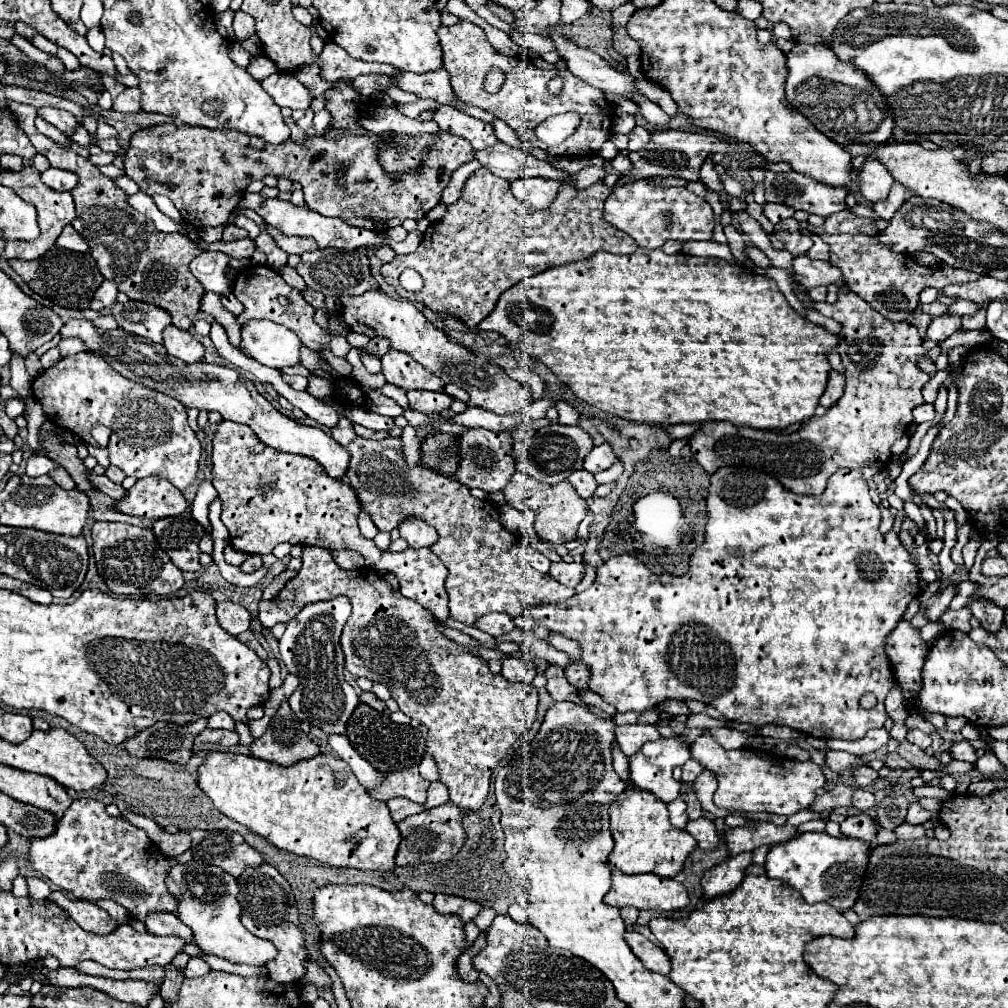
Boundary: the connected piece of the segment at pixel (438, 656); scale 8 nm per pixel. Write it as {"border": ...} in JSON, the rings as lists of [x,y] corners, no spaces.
{"border":[[[304,547],[302,551],[302,569],[294,579],[286,583],[286,587],[278,593],[278,597],[270,601],[260,601],[258,619],[264,627],[272,629],[276,623],[288,623],[296,617],[296,613],[314,601],[334,599],[336,595],[346,595],[352,603],[352,615],[344,625],[340,645],[346,659],[346,669],[354,677],[368,677],[370,681],[384,683],[392,699],[400,705],[400,711],[412,719],[418,719],[428,727],[428,755],[436,761],[440,771],[440,783],[448,787],[450,803],[454,803],[466,815],[472,811],[480,811],[488,789],[490,777],[498,763],[508,755],[510,747],[532,727],[536,721],[536,705],[538,705],[538,689],[526,683],[512,683],[502,675],[494,675],[488,669],[488,663],[482,657],[474,657],[464,651],[458,643],[450,641],[440,633],[434,625],[434,617],[428,609],[422,609],[418,601],[402,597],[394,593],[390,585],[374,571],[374,569],[360,569],[348,571],[342,569],[330,549],[324,547]]]}

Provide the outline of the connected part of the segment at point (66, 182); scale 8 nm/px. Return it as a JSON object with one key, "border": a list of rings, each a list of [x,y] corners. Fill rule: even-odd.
{"border":[[[50,167],[48,171],[42,173],[42,181],[56,189],[56,191],[72,191],[78,183],[78,177],[74,173],[68,173],[68,171],[62,171],[62,169],[54,169]]]}

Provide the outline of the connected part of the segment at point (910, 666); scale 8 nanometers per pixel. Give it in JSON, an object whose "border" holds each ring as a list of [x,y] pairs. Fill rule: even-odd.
{"border":[[[902,619],[888,637],[886,653],[892,661],[894,673],[898,675],[905,701],[912,701],[922,687],[920,671],[924,665],[924,655],[928,653],[928,643],[920,637],[920,629]]]}

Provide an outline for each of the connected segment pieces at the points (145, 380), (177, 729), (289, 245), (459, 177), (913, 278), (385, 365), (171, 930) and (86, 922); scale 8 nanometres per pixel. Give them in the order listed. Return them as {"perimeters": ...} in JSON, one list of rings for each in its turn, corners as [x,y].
{"perimeters":[[[[70,319],[70,321],[66,321],[60,329],[60,335],[62,335],[62,339],[66,339],[66,337],[82,339],[90,353],[102,357],[106,363],[112,365],[112,369],[116,369],[118,373],[122,373],[130,381],[142,383],[150,389],[156,389],[164,395],[170,395],[170,397],[178,399],[184,407],[194,407],[194,409],[204,409],[204,411],[218,411],[222,415],[222,419],[244,423],[268,447],[316,459],[332,479],[342,479],[344,473],[346,473],[346,465],[350,461],[350,455],[342,445],[338,445],[332,439],[332,435],[328,435],[324,429],[308,427],[308,425],[296,423],[290,417],[282,415],[278,409],[274,409],[274,405],[270,401],[266,401],[256,391],[256,387],[250,379],[242,377],[240,373],[236,373],[230,367],[214,365],[214,363],[206,363],[206,361],[188,365],[184,361],[178,361],[176,357],[170,357],[168,351],[162,345],[146,341],[138,335],[130,335],[120,327],[112,329],[112,331],[106,331],[102,335],[96,329],[96,325],[88,319]]],[[[198,719],[186,725],[160,721],[128,737],[124,745],[134,757],[158,757],[172,763],[188,763],[188,759],[192,757],[194,739],[204,729],[206,719]]],[[[268,225],[268,231],[270,235],[274,237],[276,245],[286,251],[286,253],[292,253],[292,255],[302,255],[306,251],[318,251],[318,245],[314,245],[314,241],[310,241],[308,237],[282,237],[280,233],[274,231],[274,227]]],[[[476,159],[470,161],[470,163],[466,163],[466,165],[462,165],[462,167],[458,169],[458,173],[454,173],[454,177],[450,179],[448,187],[444,189],[444,193],[442,193],[442,203],[446,203],[446,205],[456,203],[456,201],[460,199],[462,191],[464,191],[464,185],[466,185],[468,177],[470,177],[474,171],[478,171],[480,167],[482,167],[482,165],[480,165]]],[[[840,211],[830,215],[824,225],[816,227],[814,233],[818,233],[828,245],[830,245],[830,263],[842,271],[844,283],[858,293],[872,309],[876,309],[880,315],[884,315],[888,321],[898,323],[906,321],[906,315],[912,313],[918,305],[918,293],[926,287],[946,287],[950,283],[966,283],[982,277],[980,273],[966,271],[966,269],[948,267],[942,263],[936,263],[932,267],[918,265],[910,255],[898,255],[874,241],[874,235],[878,233],[874,229],[872,219],[858,217],[850,211]]],[[[390,351],[381,358],[382,373],[388,383],[410,387],[410,389],[430,389],[430,391],[442,391],[452,395],[458,401],[466,403],[466,391],[458,385],[444,383],[438,375],[424,369],[418,361],[414,361],[408,353],[402,351]]],[[[150,913],[150,917],[146,917],[146,929],[154,935],[174,935],[180,937],[186,943],[192,943],[192,929],[188,925],[184,925],[176,913]]],[[[54,891],[50,895],[50,899],[62,907],[84,931],[90,933],[98,933],[98,935],[106,935],[110,931],[116,929],[116,921],[108,915],[108,911],[104,911],[102,907],[90,903],[90,901],[82,901],[82,899],[68,899],[62,891]]]]}

